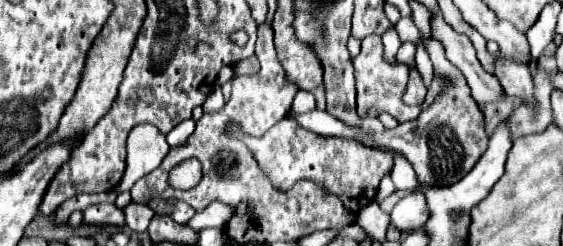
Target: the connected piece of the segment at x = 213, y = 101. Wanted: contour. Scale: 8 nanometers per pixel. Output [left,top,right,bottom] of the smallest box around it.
[204,90,224,112]

